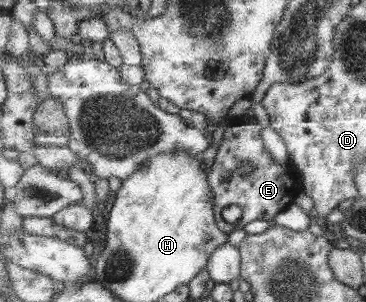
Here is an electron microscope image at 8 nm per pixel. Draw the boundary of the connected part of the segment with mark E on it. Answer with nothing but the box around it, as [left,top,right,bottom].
[209,120,305,233]

